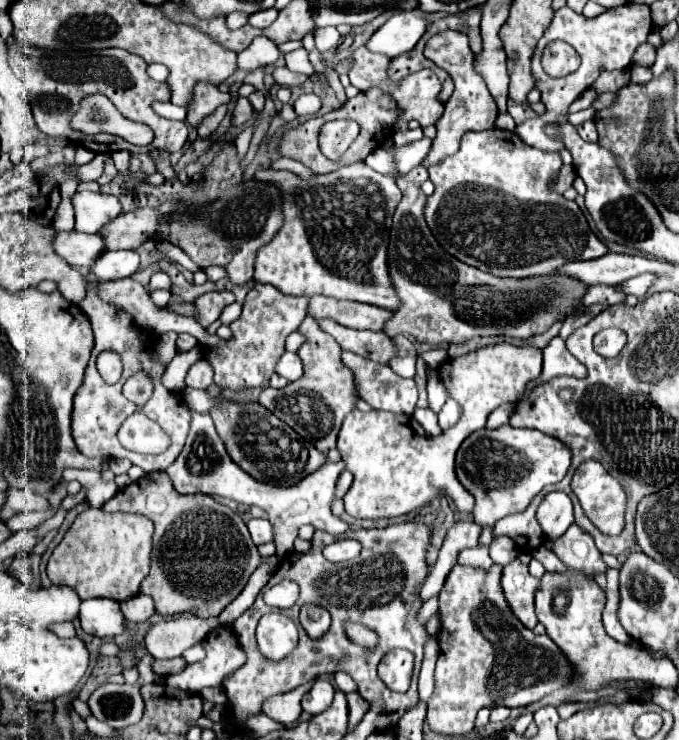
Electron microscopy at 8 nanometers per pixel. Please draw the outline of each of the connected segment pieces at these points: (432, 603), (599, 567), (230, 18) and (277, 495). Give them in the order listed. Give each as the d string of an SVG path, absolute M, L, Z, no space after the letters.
M438 596L430 598L430 600L427 600L425 603L423 603L418 613L418 621L425 626L430 618L437 612L437 610Z
M575 523L570 527L574 528L566 530L560 538L552 540L552 552L568 568L590 572L590 576L596 576L598 572L606 572L606 564L602 562L592 536Z
M232 12L226 16L226 24L228 24L228 30L236 30L240 26L244 26L248 22L248 16L244 12Z
M192 412L190 434L186 438L186 444L184 444L180 456L166 470L166 474L170 474L174 488L182 494L198 494L198 492L210 494L210 496L218 494L222 498L236 500L240 504L254 504L254 506L264 508L268 512L268 520L274 528L276 552L278 552L278 556L286 556L288 552L294 550L294 540L298 536L298 528L304 524L310 524L316 530L324 530L332 536L344 536L350 530L350 526L344 524L340 518L336 518L330 510L330 502L334 500L334 486L336 486L336 480L342 470L344 470L342 462L338 462L338 464L328 462L326 466L322 466L314 474L306 476L296 486L278 488L272 484L262 484L262 482L254 480L252 476L246 476L246 472L242 472L230 460L220 436L216 434L210 414Z

